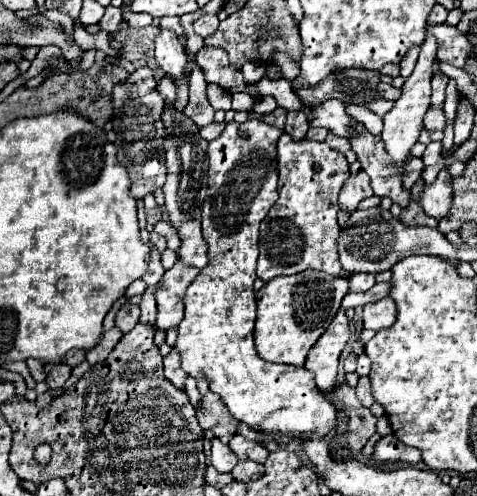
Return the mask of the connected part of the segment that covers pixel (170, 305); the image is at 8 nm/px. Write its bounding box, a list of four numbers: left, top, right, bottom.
[156,261,200,331]

